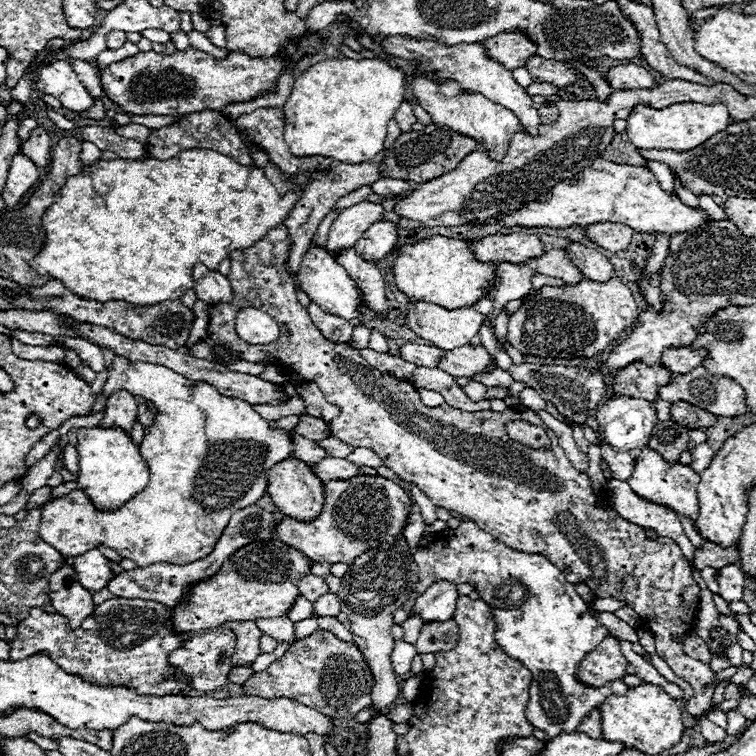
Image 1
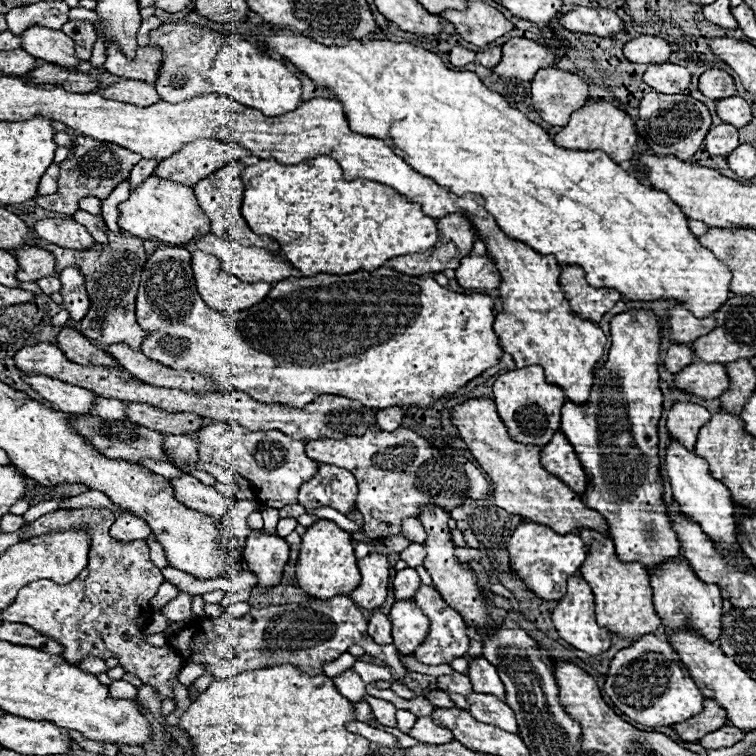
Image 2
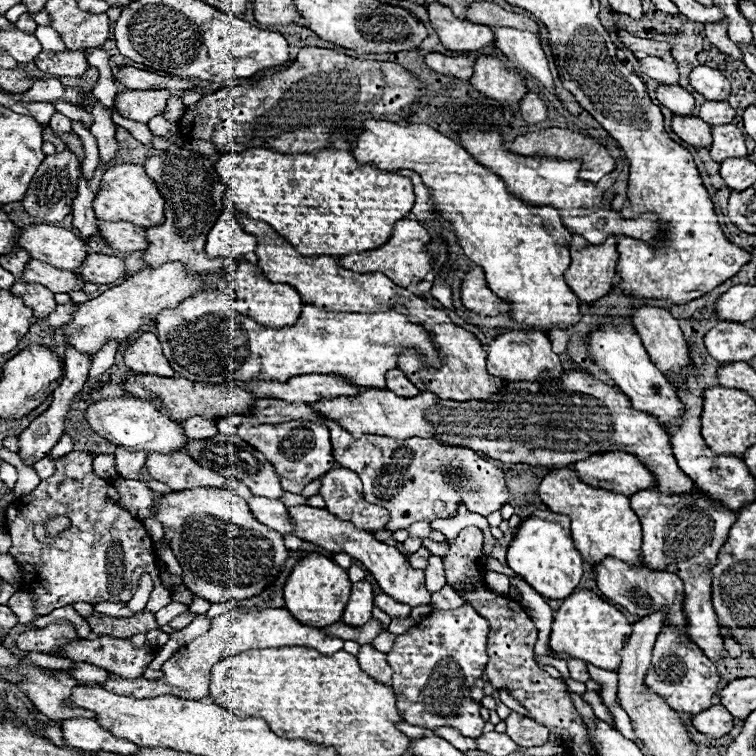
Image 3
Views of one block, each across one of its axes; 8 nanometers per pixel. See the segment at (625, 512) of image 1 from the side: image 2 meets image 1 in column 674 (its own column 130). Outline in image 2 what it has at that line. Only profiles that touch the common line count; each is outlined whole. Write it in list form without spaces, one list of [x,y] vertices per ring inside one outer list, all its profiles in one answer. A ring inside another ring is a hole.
[[[122,510],[122,516],[116,518],[116,522],[110,528],[110,536],[114,540],[122,540],[122,542],[132,542],[132,540],[144,540],[150,536],[150,528],[146,526],[144,520],[128,514],[126,510]]]

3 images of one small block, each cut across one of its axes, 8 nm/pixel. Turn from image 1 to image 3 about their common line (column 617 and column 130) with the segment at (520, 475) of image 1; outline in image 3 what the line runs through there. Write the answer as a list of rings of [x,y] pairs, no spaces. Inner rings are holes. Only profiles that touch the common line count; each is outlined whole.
[[[68,452],[56,460],[56,472],[42,480],[30,494],[14,502],[14,510],[6,508],[8,532],[12,534],[10,556],[24,572],[22,590],[36,594],[36,614],[46,616],[58,606],[74,602],[128,602],[138,590],[142,574],[150,574],[154,590],[148,610],[158,612],[170,604],[170,590],[162,586],[156,566],[154,542],[128,510],[120,506],[120,494],[112,482],[94,474],[94,454]],[[50,514],[70,518],[70,528],[56,538],[42,536],[42,520]]]

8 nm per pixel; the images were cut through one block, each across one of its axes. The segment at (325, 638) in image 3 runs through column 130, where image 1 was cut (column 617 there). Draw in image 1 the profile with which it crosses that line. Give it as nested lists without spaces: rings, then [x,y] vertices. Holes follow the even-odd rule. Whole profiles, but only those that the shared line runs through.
[[[464,520],[456,530],[446,528],[436,532],[434,540],[418,548],[412,558],[418,566],[416,594],[422,594],[440,580],[472,584],[480,598],[494,610],[496,642],[508,656],[520,660],[534,674],[526,718],[534,728],[544,730],[548,738],[574,732],[582,718],[608,696],[626,694],[628,686],[622,680],[608,682],[602,688],[586,688],[574,680],[574,668],[584,658],[584,652],[594,650],[608,636],[608,630],[590,616],[588,604],[576,592],[574,584],[546,556],[518,552],[496,538],[484,538],[484,530],[476,522]]]

